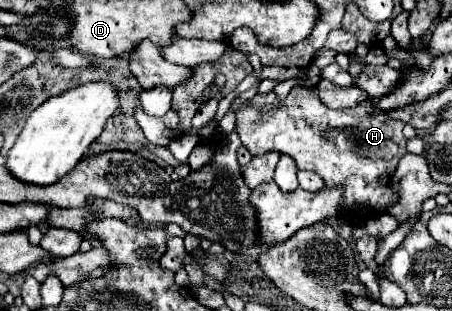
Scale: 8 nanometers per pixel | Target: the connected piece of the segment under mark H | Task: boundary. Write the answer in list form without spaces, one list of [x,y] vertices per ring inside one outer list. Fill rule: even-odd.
[[[293,87],[287,99],[283,101],[277,101],[273,91],[267,95],[255,95],[249,103],[243,103],[237,109],[237,133],[243,145],[249,149],[249,153],[251,155],[263,155],[269,151],[287,153],[295,159],[299,169],[317,173],[325,181],[325,187],[343,187],[339,211],[343,215],[347,213],[353,225],[357,223],[361,225],[371,215],[371,211],[375,215],[381,215],[397,203],[397,193],[391,189],[391,185],[381,183],[381,175],[393,173],[401,155],[405,155],[405,135],[401,133],[401,129],[403,129],[401,121],[391,121],[383,111],[373,111],[371,99],[365,99],[349,109],[331,109],[319,99],[315,87]]]

